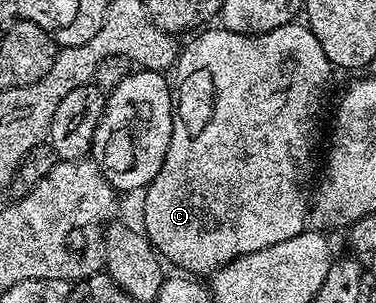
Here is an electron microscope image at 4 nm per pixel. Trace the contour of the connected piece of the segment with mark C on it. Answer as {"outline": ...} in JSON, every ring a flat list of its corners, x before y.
{"outline":[[291,22,280,26,276,30,268,30,267,32,260,32,257,34,247,34,245,32,229,32,228,29,221,26,215,28,207,27,207,32,199,31,194,41,190,45,183,47,178,53,176,61,176,73,178,72,178,84,176,80,176,103,174,106,174,133,168,142,168,154,164,154,164,162,160,166,160,170,156,174,156,178,151,184,146,185,144,195,146,201,142,204,142,220,146,223,144,227,144,235,151,244,154,245,159,257,171,260,174,264,179,264,181,271,186,274,193,274,198,278,206,278,218,271,218,269,231,264,233,260,238,260,242,256,252,254,256,250,264,250,268,246,276,246,276,242,284,242,288,238,296,238,296,234,300,234,307,227,306,224,306,208,308,212,308,192,306,196,306,183,310,180,310,171,314,168,314,123,318,120,318,87,329,78,332,73,332,65,330,59,324,54,324,50,320,50,320,42,316,42,316,34,312,34,312,30,305,23]]}

